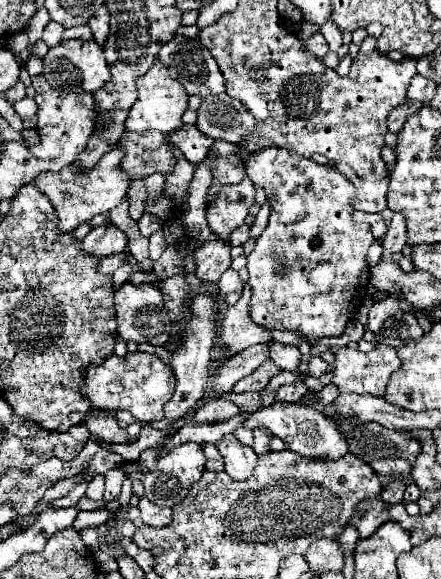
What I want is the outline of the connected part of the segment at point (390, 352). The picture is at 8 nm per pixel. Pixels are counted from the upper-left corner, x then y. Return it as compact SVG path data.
M377 344L371 352L361 352L361 350L353 350L353 348L329 348L329 352L335 354L335 358L337 358L337 380L333 380L333 384L339 386L341 392L383 396L383 390L387 386L391 372L401 368L397 348L385 346L385 344Z

